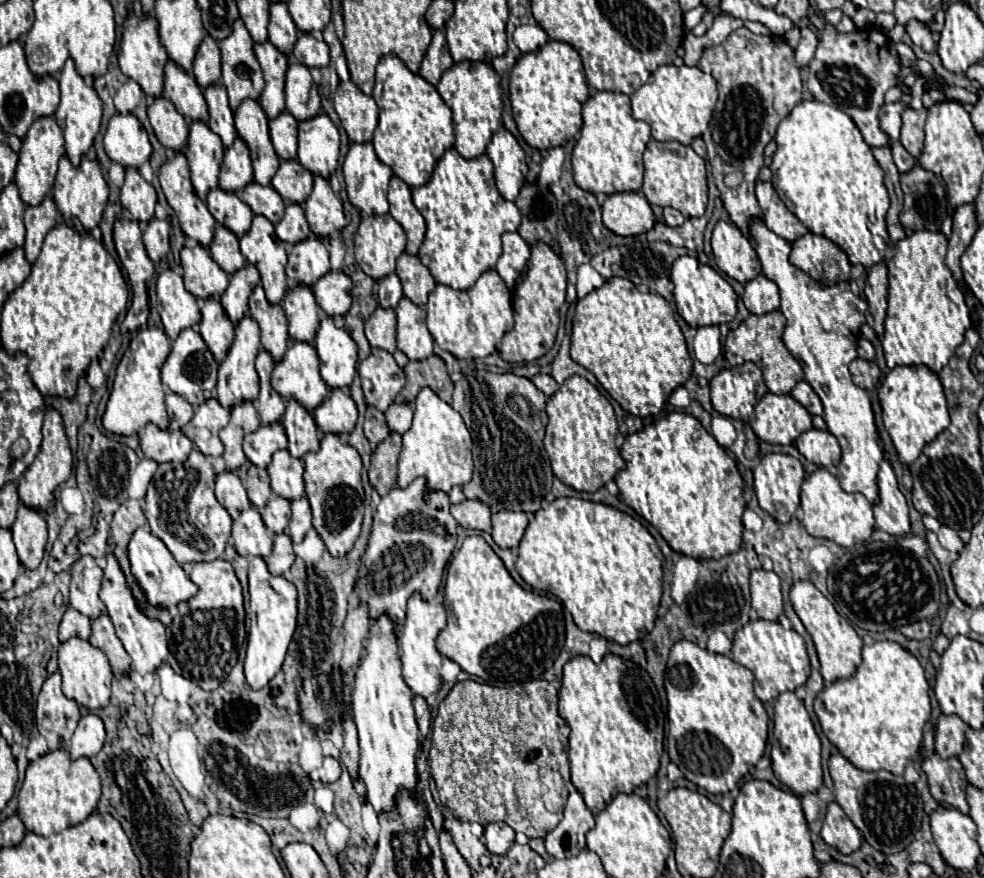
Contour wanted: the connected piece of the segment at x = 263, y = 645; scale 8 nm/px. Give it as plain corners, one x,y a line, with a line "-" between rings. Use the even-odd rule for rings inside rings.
248,557
248,583
250,583
250,631
248,649
244,659
244,675
252,689
262,689
280,671
288,645
297,624
298,602
294,583
286,577
276,577
268,571
262,557

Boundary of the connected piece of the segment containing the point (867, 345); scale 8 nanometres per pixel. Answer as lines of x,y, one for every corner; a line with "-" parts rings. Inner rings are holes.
860,338
860,341
857,343
857,352
860,359
867,361
873,361
875,358
875,348
873,344
868,341
868,339

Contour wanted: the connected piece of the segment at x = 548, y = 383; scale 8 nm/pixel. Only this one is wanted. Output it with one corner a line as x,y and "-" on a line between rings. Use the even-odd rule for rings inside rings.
536,375
536,377
532,379
532,383
534,383
546,397
550,397
550,395
554,395
554,393
558,391
558,383
556,383
550,375

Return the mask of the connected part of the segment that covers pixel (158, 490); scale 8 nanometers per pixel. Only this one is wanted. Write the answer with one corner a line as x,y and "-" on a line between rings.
194,449
184,463
158,465
158,471
148,487
144,513
150,529
164,541
180,565
214,561
224,553
232,519
226,507
222,507
214,497
214,477
216,473
210,459

